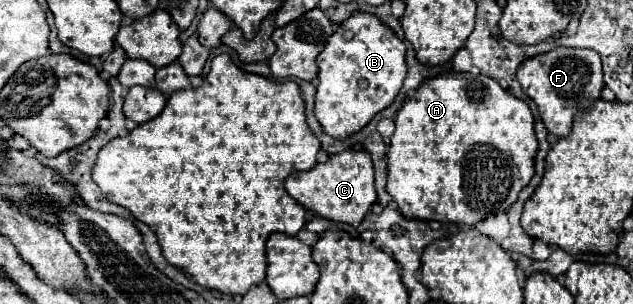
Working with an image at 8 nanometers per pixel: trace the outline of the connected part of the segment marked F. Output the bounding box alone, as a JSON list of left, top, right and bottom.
[517,47,603,137]

